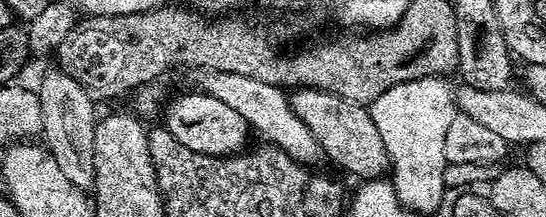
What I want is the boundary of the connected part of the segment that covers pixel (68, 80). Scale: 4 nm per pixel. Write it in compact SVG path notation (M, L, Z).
M62 68L49 71L37 85L37 93L41 100L42 145L46 146L53 160L57 160L68 180L77 184L77 188L90 191L95 185L93 132L97 121L96 99Z

